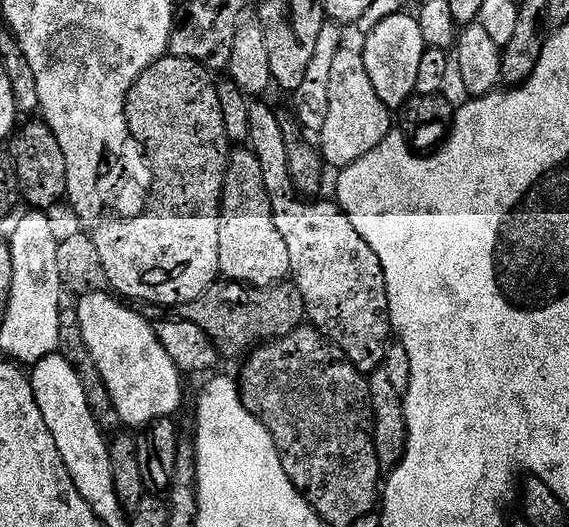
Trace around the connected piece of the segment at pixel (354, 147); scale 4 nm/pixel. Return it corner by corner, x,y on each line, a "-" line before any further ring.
341,48
330,67
330,112
326,112
326,124
318,131
320,157
329,167
343,168
362,160
366,152
374,152
382,140
394,130
394,114
374,92
370,76
366,72
363,53
359,49

